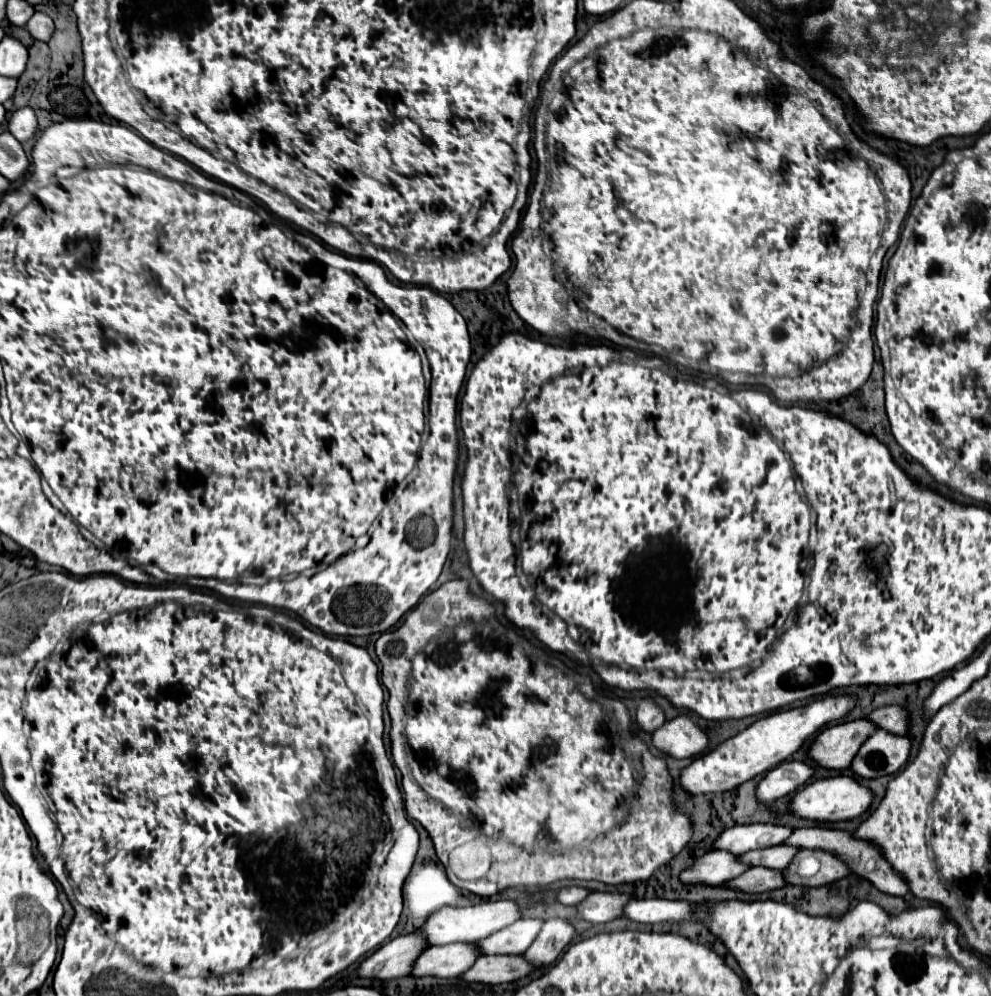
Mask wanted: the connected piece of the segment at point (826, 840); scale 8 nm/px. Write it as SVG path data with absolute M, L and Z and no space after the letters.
M807 827L807 829L797 829L785 843L801 847L801 849L825 849L825 851L835 853L837 857L847 861L847 865L851 867L853 873L857 873L863 879L869 879L883 893L905 895L909 891L903 877L899 877L899 873L895 873L895 869L891 869L891 865L887 865L887 859L883 857L883 853L879 853L879 849L875 849L875 845L871 845L869 841L859 841L849 831L829 829L829 827Z

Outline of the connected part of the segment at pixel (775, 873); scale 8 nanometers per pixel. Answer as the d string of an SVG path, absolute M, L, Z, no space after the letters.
M751 867L747 873L737 877L735 881L725 883L727 887L741 889L747 893L761 893L761 891L771 891L785 887L787 883L783 881L783 869L769 869L769 867Z

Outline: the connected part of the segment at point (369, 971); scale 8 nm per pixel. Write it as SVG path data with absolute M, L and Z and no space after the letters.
M415 933L397 937L385 943L379 951L367 957L357 973L361 977L379 977L379 979L395 979L411 975L411 965L415 965L415 957L429 947L429 941L419 941Z

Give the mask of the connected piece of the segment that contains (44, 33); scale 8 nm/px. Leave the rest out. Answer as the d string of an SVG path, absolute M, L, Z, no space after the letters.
M37 11L37 13L27 21L27 31L29 31L35 39L39 39L39 41L49 41L53 29L55 29L55 27L53 27L51 17L45 15L45 13L41 13L41 11Z

